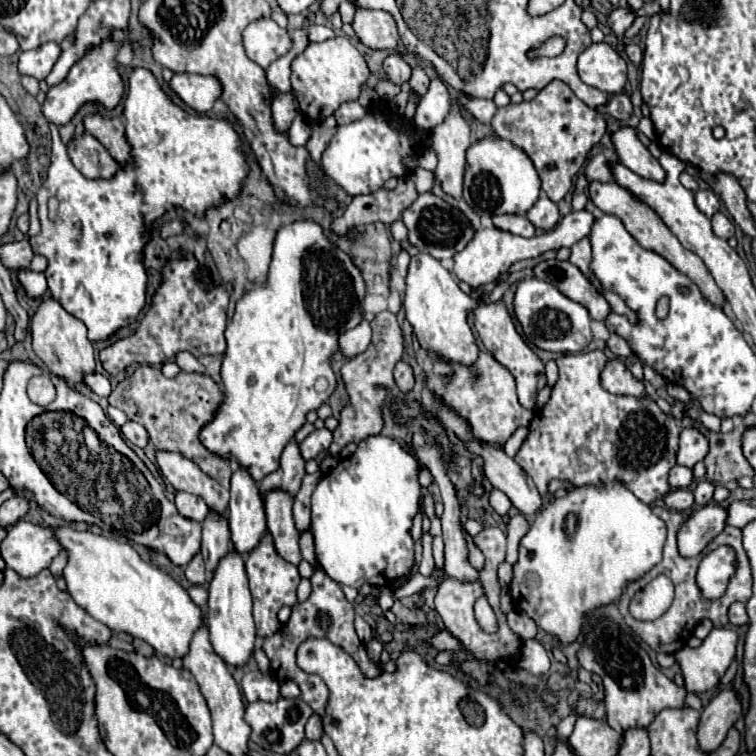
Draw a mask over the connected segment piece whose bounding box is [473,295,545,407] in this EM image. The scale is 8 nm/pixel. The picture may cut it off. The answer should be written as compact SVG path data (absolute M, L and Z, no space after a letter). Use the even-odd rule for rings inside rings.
M489 295L481 297L479 299L479 305L477 309L473 311L475 315L475 329L483 341L483 345L487 347L487 351L503 365L507 367L515 381L517 381L517 395L519 395L519 403L523 407L535 407L535 399L537 399L537 389L543 387L543 373L545 373L545 365L543 361L533 353L533 349L523 341L523 337L519 335L519 331L515 329L515 323L513 323L513 317L511 313L507 311L505 303L503 301L493 301L493 303L487 303Z

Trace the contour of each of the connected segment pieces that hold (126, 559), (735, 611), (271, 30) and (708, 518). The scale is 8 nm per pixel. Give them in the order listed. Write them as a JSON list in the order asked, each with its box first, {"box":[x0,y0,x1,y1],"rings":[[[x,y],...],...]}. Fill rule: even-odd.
[{"box":[53,523,201,659],"rings":[[[69,523],[53,527],[53,533],[67,551],[63,577],[77,605],[111,631],[125,631],[147,641],[159,655],[173,659],[189,651],[189,641],[201,625],[201,609],[177,581],[151,563],[145,563],[129,543],[91,531],[77,531]]]},{"box":[729,603,749,627],"rings":[[[733,603],[729,607],[729,623],[735,625],[735,627],[749,623],[749,617],[747,617],[747,611],[745,611],[745,603]]]},{"box":[243,17,291,69],"rings":[[[261,17],[259,21],[251,21],[243,31],[243,47],[247,57],[265,69],[289,51],[291,37],[271,17]]]},{"box":[677,505,727,557],"rings":[[[705,505],[691,511],[677,535],[679,553],[683,557],[697,557],[707,543],[725,529],[725,521],[727,509],[719,505]]]}]

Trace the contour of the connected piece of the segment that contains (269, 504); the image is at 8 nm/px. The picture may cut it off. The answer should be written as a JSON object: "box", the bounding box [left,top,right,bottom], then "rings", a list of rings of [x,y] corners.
{"box":[265,489,301,565],"rings":[[[281,489],[267,491],[265,513],[267,513],[267,531],[273,535],[277,553],[285,561],[299,565],[301,553],[299,531],[293,521],[293,497]]]}

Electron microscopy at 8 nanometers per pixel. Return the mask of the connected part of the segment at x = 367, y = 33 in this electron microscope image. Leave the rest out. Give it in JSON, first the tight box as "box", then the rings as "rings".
{"box":[353,7,399,49],"rings":[[[355,7],[353,31],[359,41],[371,49],[395,49],[399,43],[395,21],[385,11]]]}

